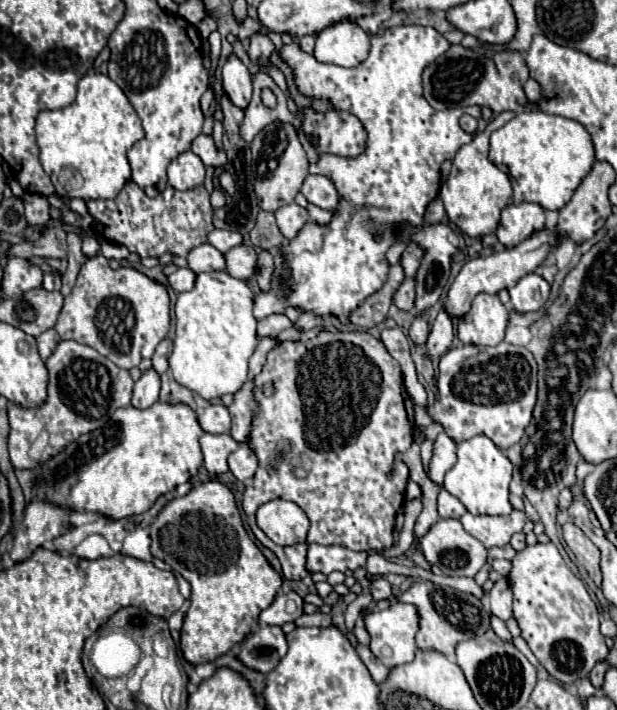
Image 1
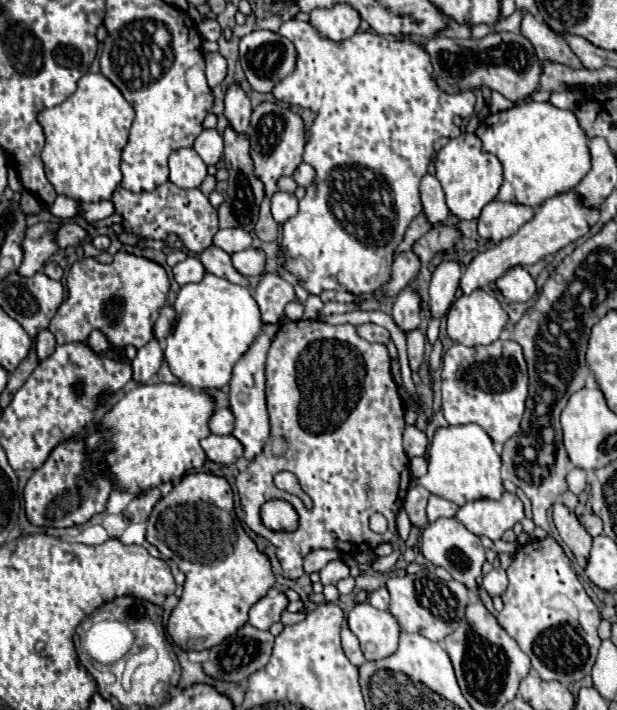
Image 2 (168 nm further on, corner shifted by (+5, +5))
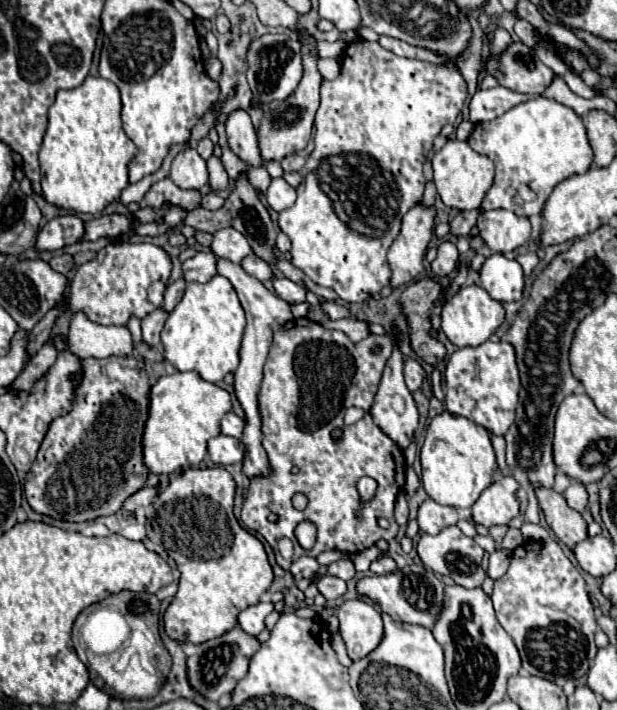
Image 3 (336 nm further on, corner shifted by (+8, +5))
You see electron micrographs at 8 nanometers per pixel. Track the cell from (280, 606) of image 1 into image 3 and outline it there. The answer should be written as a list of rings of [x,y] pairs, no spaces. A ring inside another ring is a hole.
[[[259,602],[255,606],[245,608],[239,616],[237,622],[241,626],[241,630],[249,636],[257,636],[263,628],[265,628],[265,618],[273,612],[273,602]]]

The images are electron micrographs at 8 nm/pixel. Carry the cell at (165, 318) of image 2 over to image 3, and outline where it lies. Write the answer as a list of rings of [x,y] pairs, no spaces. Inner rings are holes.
[[[179,278],[179,280],[175,280],[175,282],[171,282],[171,284],[167,286],[167,290],[165,290],[165,300],[163,300],[163,308],[165,308],[167,312],[171,312],[171,310],[177,306],[177,302],[181,300],[181,294],[185,292],[185,286],[187,286],[185,278]]]

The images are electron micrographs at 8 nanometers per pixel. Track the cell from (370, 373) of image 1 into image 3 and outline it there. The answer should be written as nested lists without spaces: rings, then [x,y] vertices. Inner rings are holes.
[[[303,318],[303,324],[291,320],[273,334],[257,396],[263,448],[269,454],[271,474],[251,480],[241,520],[271,544],[277,564],[283,570],[291,566],[277,550],[277,540],[283,536],[293,542],[293,560],[305,554],[319,556],[323,550],[357,554],[373,546],[379,538],[393,540],[397,536],[399,524],[393,516],[393,504],[405,484],[403,450],[373,424],[369,414],[353,426],[343,424],[345,408],[357,406],[365,412],[371,408],[373,394],[391,352],[393,340],[389,334],[369,334],[353,344],[345,332],[327,330],[309,318]],[[375,346],[381,348],[379,354],[373,354]],[[333,428],[343,428],[339,442],[331,438]],[[361,476],[369,476],[377,482],[377,492],[367,502],[359,500],[357,492],[357,480]],[[295,492],[303,492],[309,498],[303,512],[291,504]],[[267,510],[279,514],[279,522],[269,522]],[[355,512],[361,512],[361,518],[357,518]],[[379,518],[389,520],[387,530],[379,528]],[[305,520],[317,528],[317,540],[311,550],[301,548],[293,534],[295,526]]]

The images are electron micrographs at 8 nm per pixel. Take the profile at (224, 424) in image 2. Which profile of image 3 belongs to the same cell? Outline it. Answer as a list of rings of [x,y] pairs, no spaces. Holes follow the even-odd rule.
[[[229,412],[223,422],[221,422],[221,432],[227,434],[227,436],[233,436],[233,438],[241,438],[243,434],[243,428],[245,428],[245,420],[239,418],[237,414]]]

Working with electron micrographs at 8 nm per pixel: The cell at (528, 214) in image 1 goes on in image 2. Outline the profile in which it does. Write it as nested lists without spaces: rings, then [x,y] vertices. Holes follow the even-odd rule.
[[[494,200],[482,208],[482,216],[478,218],[478,234],[486,240],[500,242],[516,234],[516,230],[532,216],[534,216],[532,206]]]

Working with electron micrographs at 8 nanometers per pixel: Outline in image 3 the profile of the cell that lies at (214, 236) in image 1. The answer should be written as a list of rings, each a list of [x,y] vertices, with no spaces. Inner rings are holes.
[[[223,228],[219,232],[213,234],[213,244],[211,250],[219,256],[225,258],[233,264],[239,264],[245,256],[251,254],[251,246],[245,240],[245,236],[241,232],[237,232],[235,228]]]

